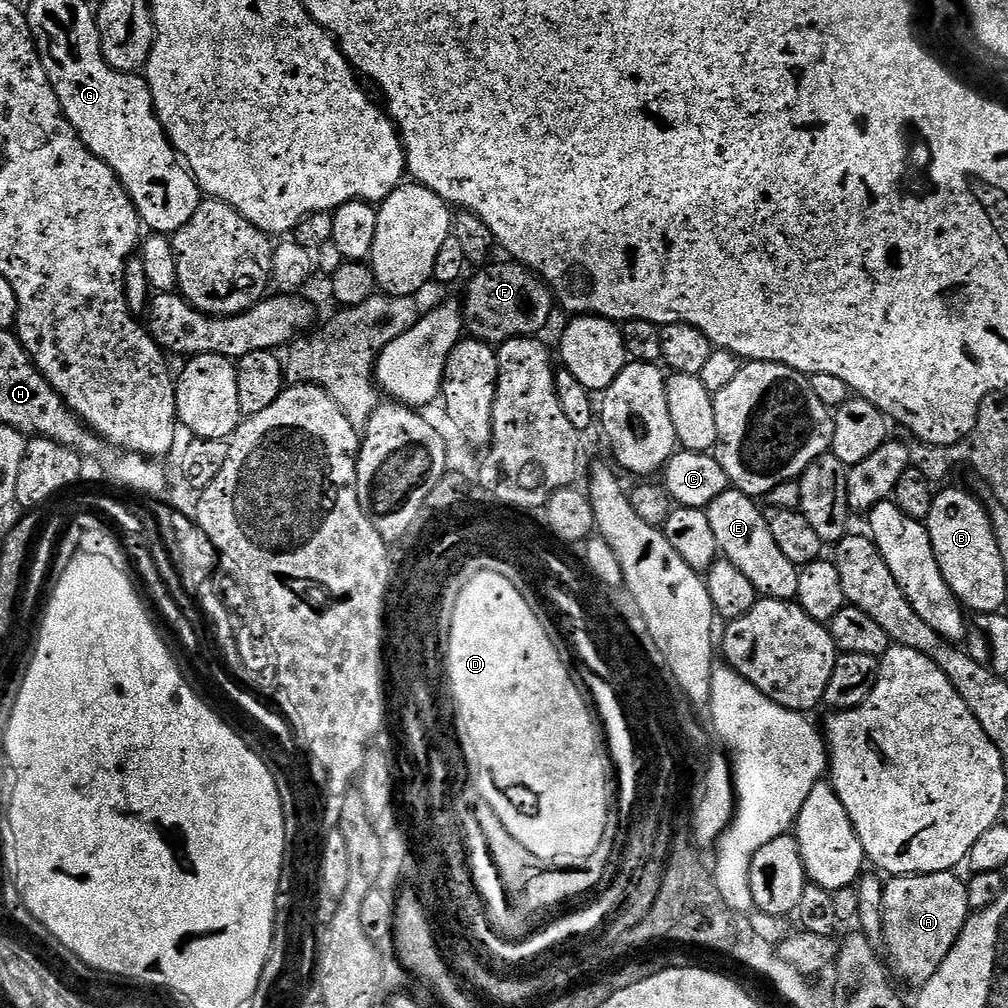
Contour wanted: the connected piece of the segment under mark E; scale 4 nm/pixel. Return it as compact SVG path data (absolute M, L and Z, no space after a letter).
M726 490L713 497L706 509L710 530L723 559L735 566L756 588L768 598L788 600L795 595L797 569L778 550L768 530L765 513L756 509L757 501L745 492Z

